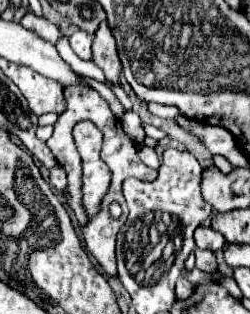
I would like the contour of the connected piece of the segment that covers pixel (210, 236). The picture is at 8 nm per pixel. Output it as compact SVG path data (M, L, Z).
M201 225L197 231L195 231L195 243L199 249L209 249L209 251L219 251L223 245L225 245L225 239L221 237L219 231L207 227L207 225Z

